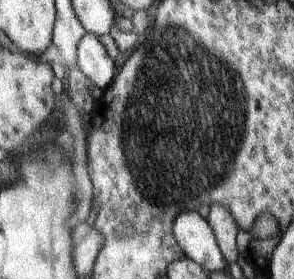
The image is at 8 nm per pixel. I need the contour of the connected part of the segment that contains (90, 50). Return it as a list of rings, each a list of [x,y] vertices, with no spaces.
[[[85,33],[78,44],[78,68],[98,88],[106,90],[116,78],[119,62],[110,58],[106,48],[100,44],[98,36]]]

